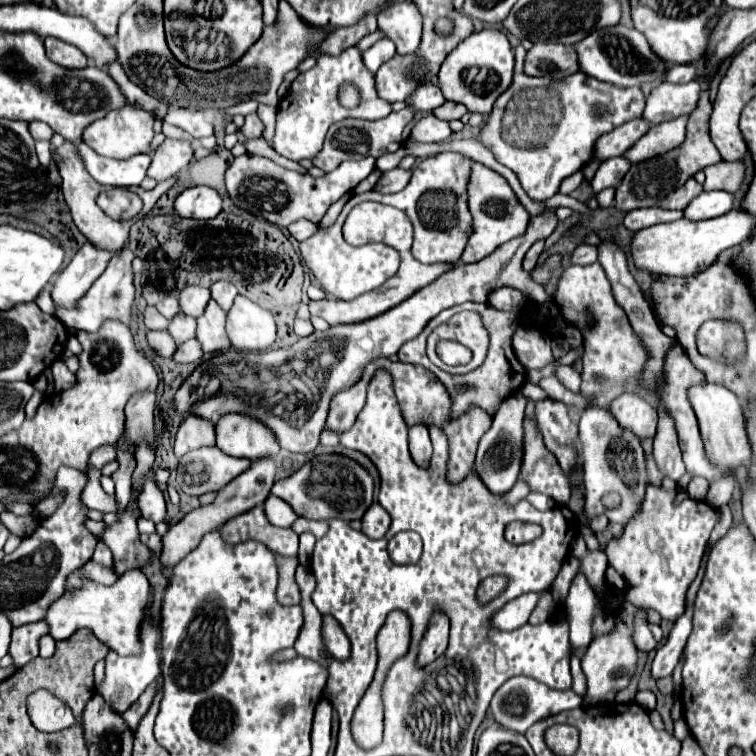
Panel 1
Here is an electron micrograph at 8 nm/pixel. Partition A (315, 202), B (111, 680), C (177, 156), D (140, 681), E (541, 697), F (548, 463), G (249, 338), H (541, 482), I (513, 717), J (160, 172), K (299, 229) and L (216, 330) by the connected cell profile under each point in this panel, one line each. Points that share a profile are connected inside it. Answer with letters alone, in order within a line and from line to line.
A
B D
C J
E I
F H
G
K
L

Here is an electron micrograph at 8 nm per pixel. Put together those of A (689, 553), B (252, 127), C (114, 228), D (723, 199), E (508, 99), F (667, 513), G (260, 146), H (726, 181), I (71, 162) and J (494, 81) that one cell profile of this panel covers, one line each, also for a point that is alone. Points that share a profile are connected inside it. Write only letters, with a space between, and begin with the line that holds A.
A F
B
C I
D
E
G
H
J

